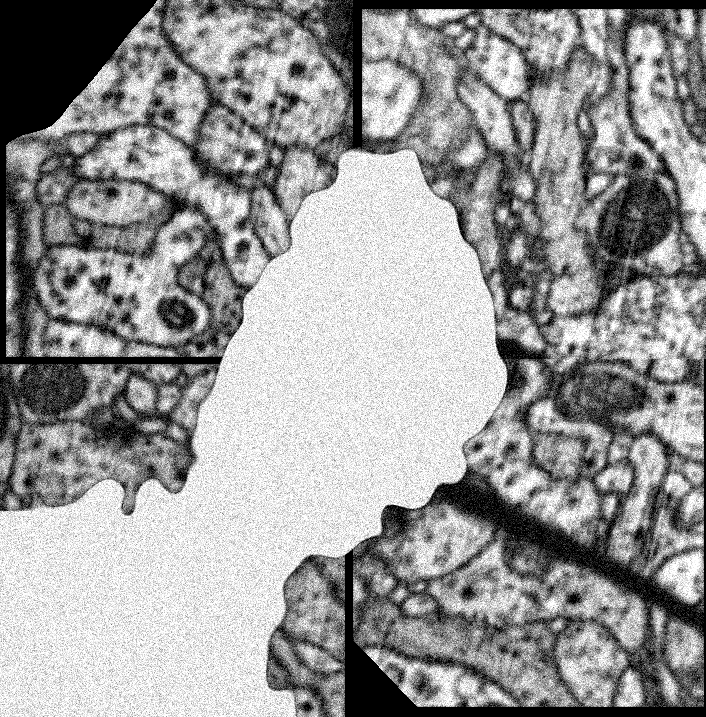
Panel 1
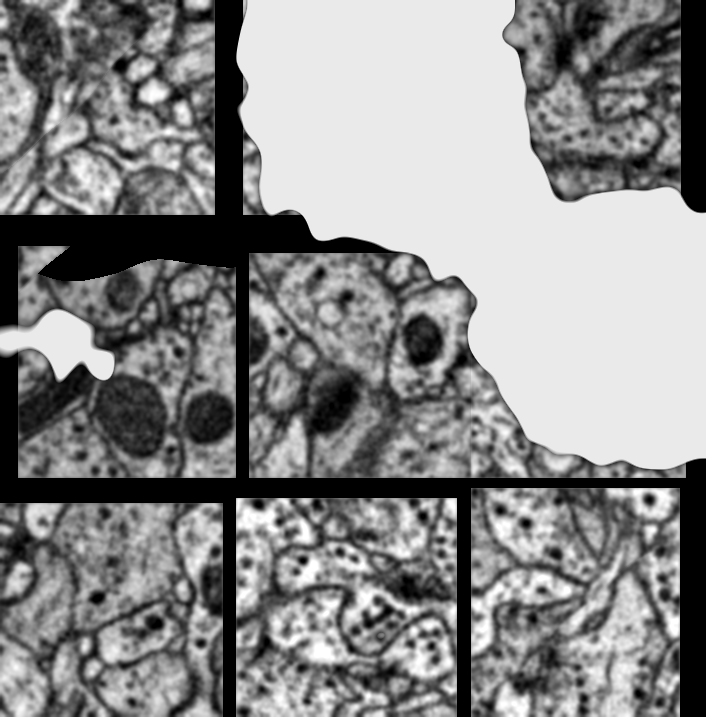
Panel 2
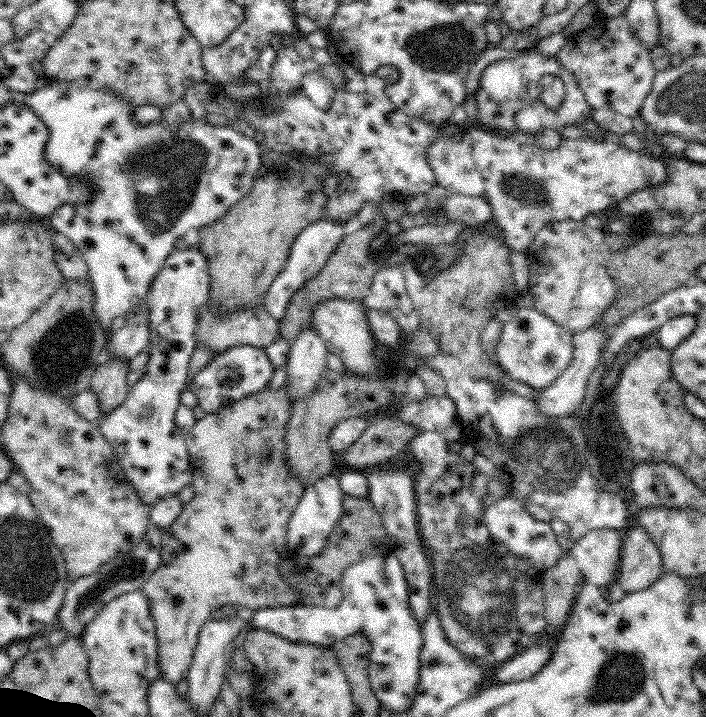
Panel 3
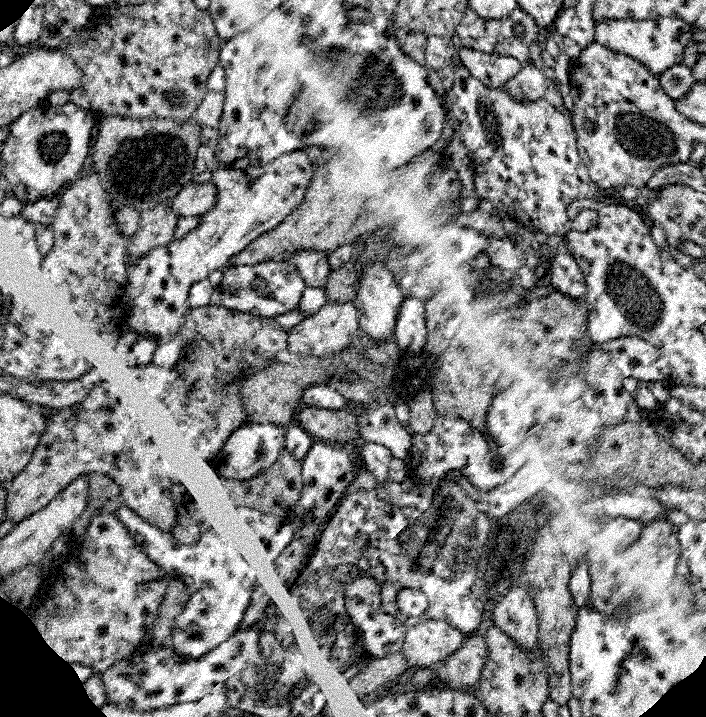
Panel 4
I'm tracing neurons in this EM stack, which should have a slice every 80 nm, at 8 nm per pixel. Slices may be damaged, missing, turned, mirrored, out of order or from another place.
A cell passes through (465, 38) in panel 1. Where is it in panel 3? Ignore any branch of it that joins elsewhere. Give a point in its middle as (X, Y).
(312, 249)

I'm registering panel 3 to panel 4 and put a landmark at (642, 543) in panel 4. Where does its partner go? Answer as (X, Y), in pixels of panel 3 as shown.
(698, 326)

